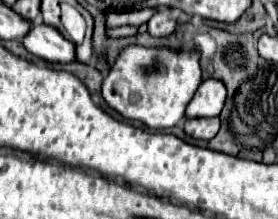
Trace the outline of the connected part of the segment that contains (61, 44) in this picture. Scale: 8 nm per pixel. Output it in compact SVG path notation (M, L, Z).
M34 24L28 32L28 38L22 40L24 48L48 62L72 62L74 60L74 46L66 40L60 30L48 24Z

